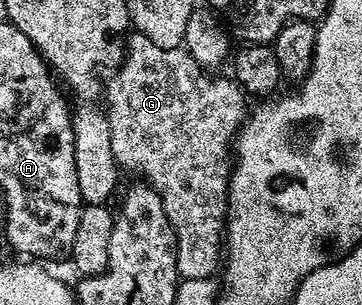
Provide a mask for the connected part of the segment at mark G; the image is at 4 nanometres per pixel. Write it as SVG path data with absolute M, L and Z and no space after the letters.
M135 32L133 36L131 41L125 42L122 63L115 72L118 74L104 85L112 155L119 170L139 173L142 176L139 178L160 195L176 235L179 278L188 281L213 278L217 269L219 272L224 257L232 150L238 130L248 116L248 97L242 86L229 76L209 77L211 74L185 48L165 50L156 47L140 32Z

